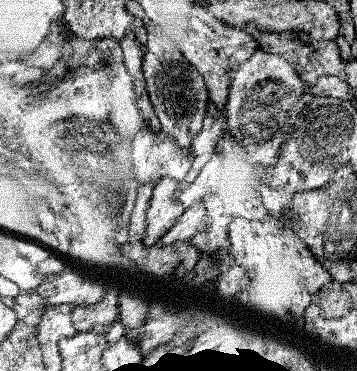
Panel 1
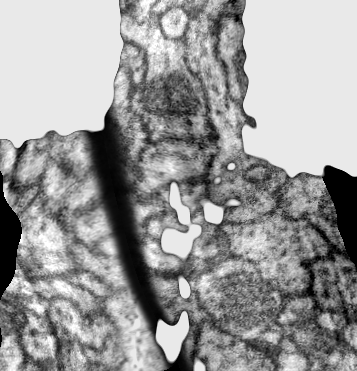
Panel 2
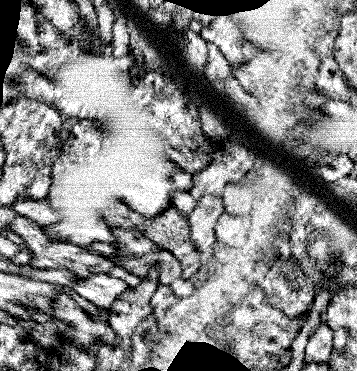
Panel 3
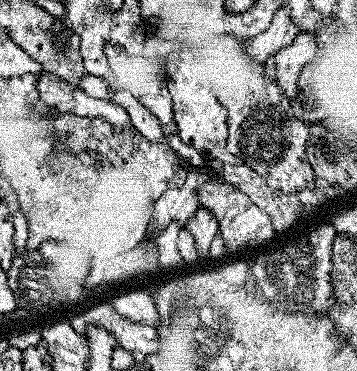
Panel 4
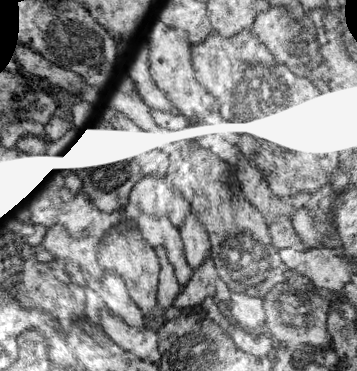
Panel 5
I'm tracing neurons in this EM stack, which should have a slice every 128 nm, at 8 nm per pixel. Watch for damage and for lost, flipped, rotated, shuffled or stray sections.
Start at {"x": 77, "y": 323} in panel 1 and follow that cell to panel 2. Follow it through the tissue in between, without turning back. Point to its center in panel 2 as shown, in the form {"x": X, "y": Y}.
{"x": 109, "y": 356}

